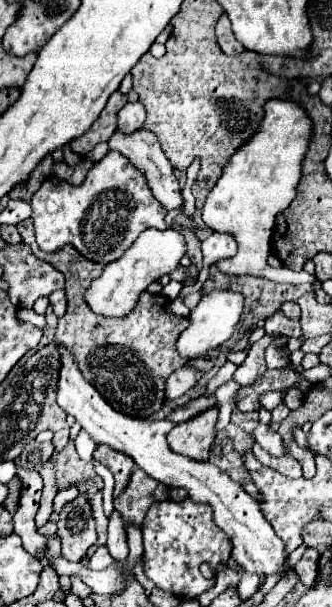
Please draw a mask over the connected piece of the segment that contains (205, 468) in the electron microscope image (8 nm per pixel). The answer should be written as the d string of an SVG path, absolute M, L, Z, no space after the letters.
M61 349L61 357L59 357L59 379L57 379L57 403L59 407L73 415L77 419L77 423L89 433L89 437L95 443L105 443L111 449L117 449L125 455L129 455L141 469L145 469L153 479L157 479L159 483L165 483L167 487L181 487L189 493L189 499L195 503L207 503L213 509L213 521L219 529L223 529L227 533L227 537L233 541L233 559L249 573L257 573L259 577L267 577L267 575L275 575L285 567L285 545L283 541L279 541L279 537L275 537L275 531L271 529L271 525L265 521L263 513L259 513L259 505L257 501L245 493L245 489L235 483L225 471L221 471L217 465L213 463L199 463L199 461L191 461L183 455L171 451L167 446L167 433L175 427L173 421L153 421L153 419L135 419L135 417L123 417L123 413L117 413L115 409L111 409L111 405L107 405L107 401L103 401L103 397L87 383L87 379L83 377L81 369L75 365L75 357L69 349Z

